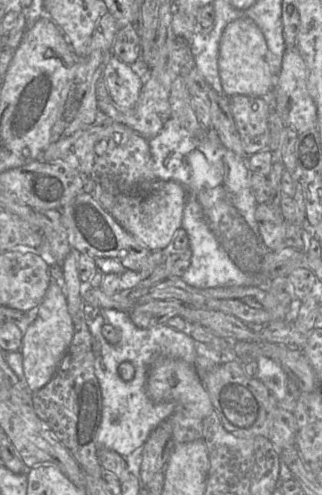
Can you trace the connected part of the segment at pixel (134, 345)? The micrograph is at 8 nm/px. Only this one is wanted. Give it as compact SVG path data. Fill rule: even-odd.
M107 308L107 309L100 309L100 314L91 322L88 322L88 329L89 332L91 334L91 342L92 342L92 350L94 353L94 372L95 372L95 376L98 380L99 386L100 386L100 390L101 390L101 394L102 394L102 416L101 416L101 423L99 426L99 429L97 431L96 434L96 446L97 446L97 453L99 449L110 449L110 450L114 450L117 453L119 453L121 456L127 456L129 454L131 454L134 450L136 450L138 447L144 447L144 444L147 440L147 438L149 437L151 431L156 428L162 421L168 419L175 410L177 410L177 404L174 402L154 402L152 399L149 398L147 391L146 391L146 384L147 384L147 376L148 376L148 372L149 369L151 367L151 365L154 363L154 361L158 358L158 357L169 357L169 358L175 358L175 359L181 359L184 360L190 364L193 365L193 367L195 368L197 374L199 375L199 377L201 378L201 380L203 379L204 374L208 373L214 366L217 366L221 363L224 363L226 361L233 361L233 359L228 359L228 357L226 356L222 356L222 354L220 352L217 352L215 350L213 350L212 348L208 348L206 344L204 343L196 343L194 341L194 339L187 334L184 331L178 331L172 327L169 327L167 324L161 324L161 325L156 325L153 326L151 328L147 328L147 329L141 329L139 327L137 327L133 321L131 320L129 314L127 311L120 311L114 308ZM100 314L103 316L105 323L108 323L110 325L112 325L113 327L116 328L116 330L119 332L119 341L115 344L111 344L109 342L107 342L105 340L105 338L103 337L102 333L101 333L101 328L102 328L102 324L100 324ZM123 362L128 362L132 365L133 369L134 369L134 375L132 377L131 380L129 381L123 381L119 374L118 374L118 367L121 363Z

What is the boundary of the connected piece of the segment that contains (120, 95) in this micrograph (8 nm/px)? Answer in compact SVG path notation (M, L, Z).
M111 55L103 68L102 78L115 104L125 108L136 104L143 84L131 65Z

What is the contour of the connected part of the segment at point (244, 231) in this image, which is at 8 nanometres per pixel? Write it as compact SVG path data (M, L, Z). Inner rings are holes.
M170 118L163 129L148 141L157 181L175 181L181 184L187 193L182 228L187 233L192 257L182 280L199 289L241 286L260 287L268 291L268 283L273 279L266 275L265 259L271 251L262 239L255 218L258 204L251 189L251 171L246 158L224 147L213 129L206 130L203 136L198 136L181 126L177 120Z

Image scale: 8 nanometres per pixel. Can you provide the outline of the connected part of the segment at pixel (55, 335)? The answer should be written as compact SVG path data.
M51 280L37 308L36 318L25 329L21 345L23 372L31 392L39 390L52 379L71 343L74 329L64 290L57 282Z

